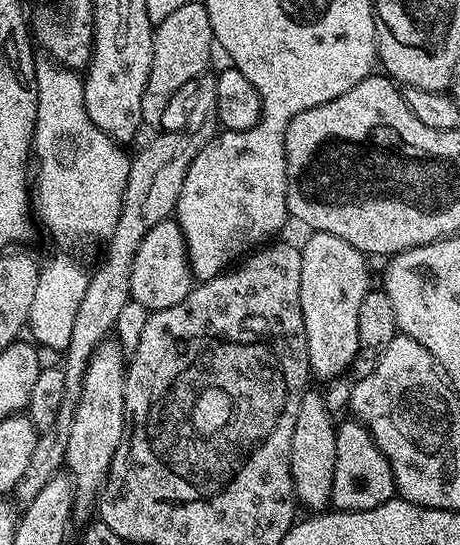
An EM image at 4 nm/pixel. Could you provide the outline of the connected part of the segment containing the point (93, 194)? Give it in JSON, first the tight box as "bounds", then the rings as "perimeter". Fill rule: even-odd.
{"bounds":[32,59,131,245],"perimeter":[[[38,59],[34,63],[34,82],[38,88],[38,106],[32,150],[33,216],[46,224],[47,231],[54,236],[58,245],[78,245],[85,237],[109,238],[120,219],[131,154],[126,154],[119,142],[104,135],[104,131],[100,131],[100,127],[88,119],[88,111],[84,107],[83,78],[75,70],[64,69],[49,59]]]}

